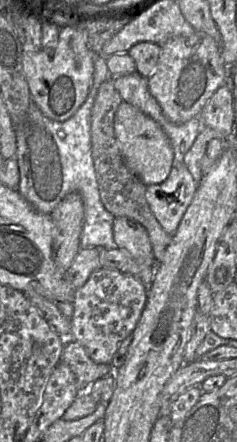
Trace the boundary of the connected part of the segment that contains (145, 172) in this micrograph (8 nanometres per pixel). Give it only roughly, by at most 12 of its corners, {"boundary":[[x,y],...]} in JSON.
{"boundary":[[122,101],[114,132],[145,186],[166,180],[174,151],[154,119]]}

